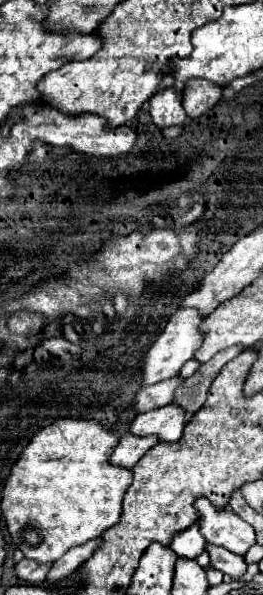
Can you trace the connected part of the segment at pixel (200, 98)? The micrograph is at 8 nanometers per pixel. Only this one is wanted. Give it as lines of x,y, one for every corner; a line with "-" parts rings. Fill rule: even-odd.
194,81
194,85
190,85
190,89
186,91
186,97
182,97
182,105
190,119
198,119
210,109
214,109
220,97
222,97
222,89
214,89
214,85
206,85
206,81

